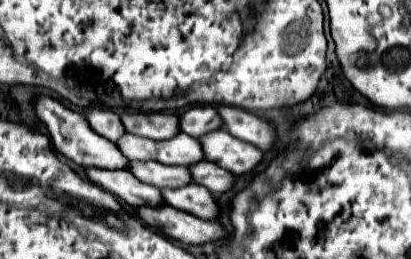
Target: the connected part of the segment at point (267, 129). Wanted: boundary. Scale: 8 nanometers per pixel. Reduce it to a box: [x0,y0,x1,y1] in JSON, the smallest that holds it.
[219,107,275,151]

